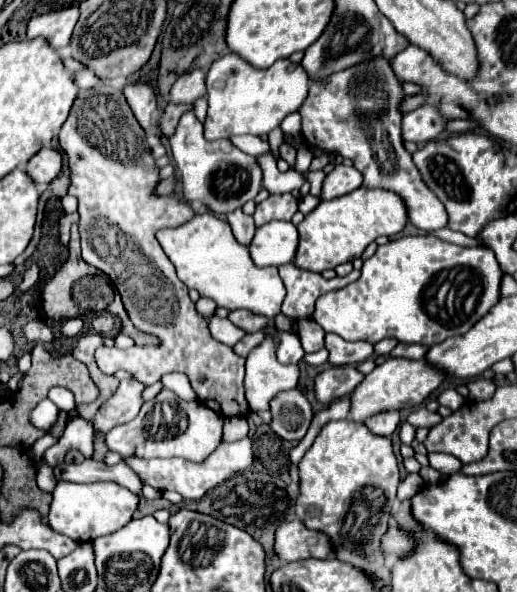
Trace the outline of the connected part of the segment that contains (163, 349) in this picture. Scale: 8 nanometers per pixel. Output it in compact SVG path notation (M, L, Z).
M101 85L99 89L79 91L79 97L71 109L71 117L59 131L59 143L65 151L71 167L71 187L69 195L79 199L79 233L81 233L81 249L83 259L93 267L107 273L121 293L123 305L139 331L149 331L159 339L157 347L132 347L125 350L115 347L100 346L95 351L97 365L103 373L115 373L117 369L125 369L135 375L137 381L145 385L153 385L165 373L185 373L191 381L191 387L197 395L197 401L213 409L217 415L229 417L247 417L249 405L245 399L243 377L245 377L245 359L239 357L231 347L219 343L209 333L209 319L197 313L195 303L189 299L185 283L179 281L173 263L161 249L155 233L163 227L179 227L193 219L195 211L187 201L177 199L175 195L161 197L155 195L155 185L159 183L159 167L151 155L151 149L145 145L145 131L135 119L125 95L119 89L109 85Z

